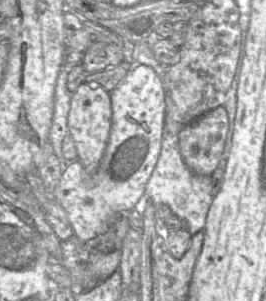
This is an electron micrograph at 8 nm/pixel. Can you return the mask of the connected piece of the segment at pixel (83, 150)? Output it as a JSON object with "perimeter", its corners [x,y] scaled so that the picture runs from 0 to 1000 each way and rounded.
{"perimeter":[[[316,272],[271,312],[263,369],[256,379],[259,449],[278,465],[289,532],[320,565],[350,578],[368,561],[391,518],[421,419],[421,349],[414,306],[372,279]]]}

